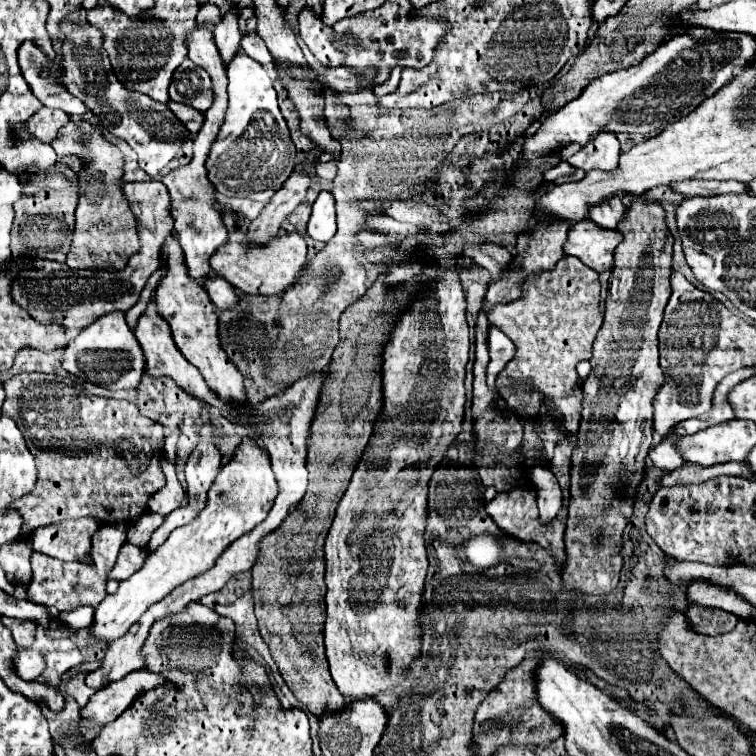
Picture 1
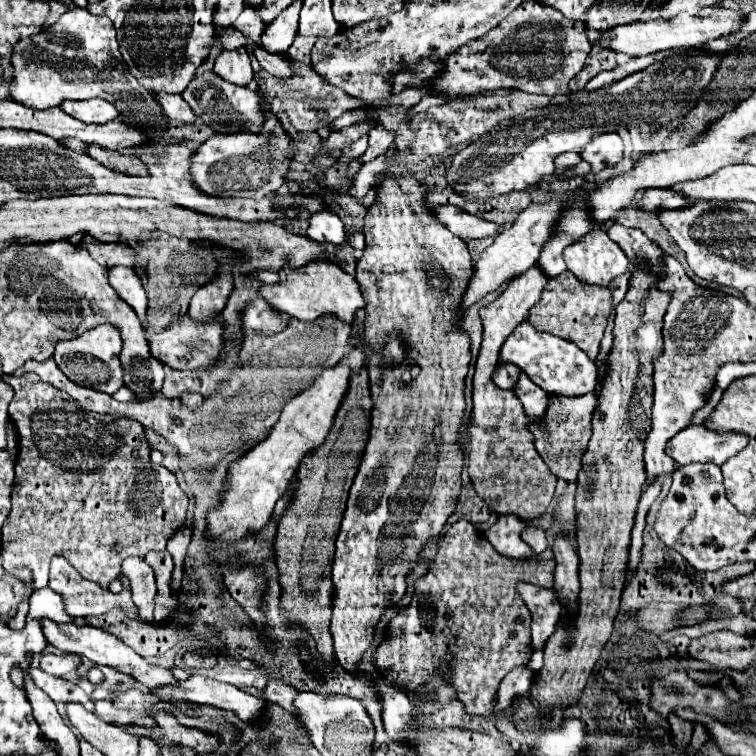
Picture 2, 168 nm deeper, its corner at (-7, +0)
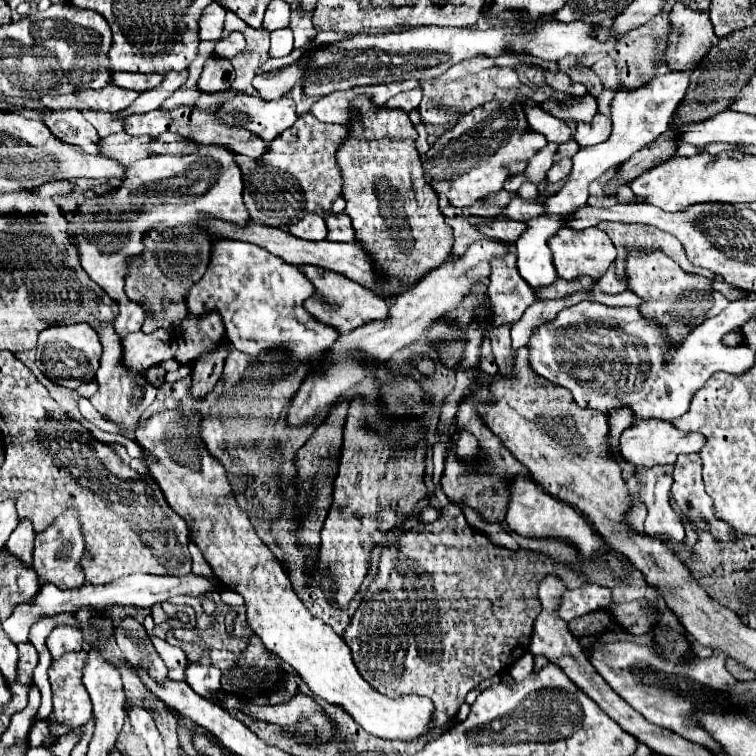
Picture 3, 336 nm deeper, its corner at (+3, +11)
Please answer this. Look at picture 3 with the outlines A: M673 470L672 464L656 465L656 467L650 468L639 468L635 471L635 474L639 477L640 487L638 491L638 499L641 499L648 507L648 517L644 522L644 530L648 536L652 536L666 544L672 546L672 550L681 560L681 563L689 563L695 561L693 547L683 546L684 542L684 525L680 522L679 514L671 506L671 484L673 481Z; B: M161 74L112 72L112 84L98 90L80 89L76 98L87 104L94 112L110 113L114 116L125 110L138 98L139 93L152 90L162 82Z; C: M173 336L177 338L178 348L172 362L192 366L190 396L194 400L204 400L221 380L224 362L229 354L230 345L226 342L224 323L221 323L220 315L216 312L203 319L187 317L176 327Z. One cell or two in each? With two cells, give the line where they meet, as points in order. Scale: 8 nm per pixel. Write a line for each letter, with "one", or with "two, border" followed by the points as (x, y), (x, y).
A: one
B: two, border (112, 84), (129, 89), (135, 88), (139, 92)
C: two, border (225, 342), (214, 350), (202, 355), (191, 365)

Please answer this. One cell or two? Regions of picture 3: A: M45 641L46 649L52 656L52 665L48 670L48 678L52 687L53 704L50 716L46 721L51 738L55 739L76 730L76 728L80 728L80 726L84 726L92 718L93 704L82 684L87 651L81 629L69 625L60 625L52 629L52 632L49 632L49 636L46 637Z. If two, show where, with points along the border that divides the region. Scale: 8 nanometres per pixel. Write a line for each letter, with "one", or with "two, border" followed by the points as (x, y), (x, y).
A: two, border (84, 648), (79, 651), (65, 651), (52, 659)

